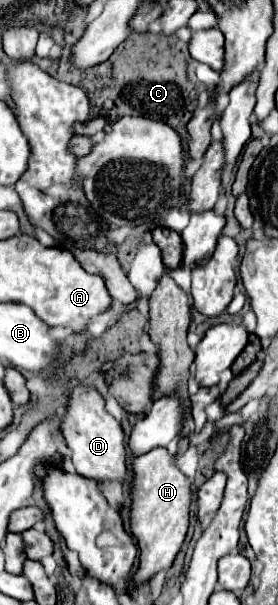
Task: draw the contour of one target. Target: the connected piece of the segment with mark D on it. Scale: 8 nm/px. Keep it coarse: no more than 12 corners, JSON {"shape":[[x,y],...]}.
{"shape":[[70,382],[62,436],[76,472],[126,482],[124,430],[96,388]]}

